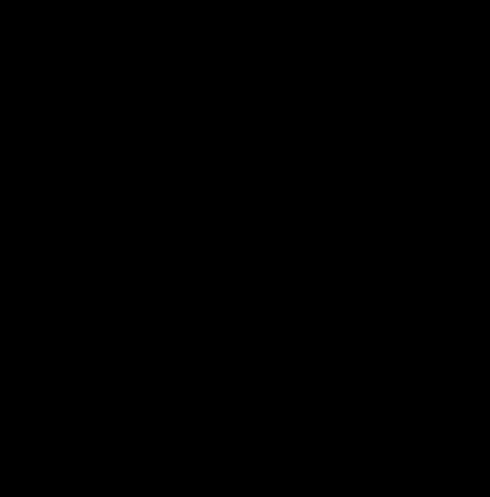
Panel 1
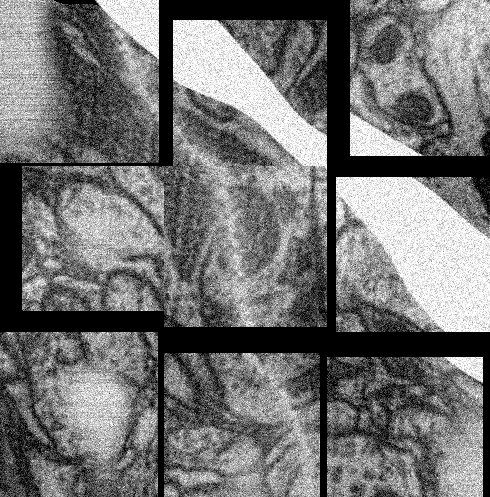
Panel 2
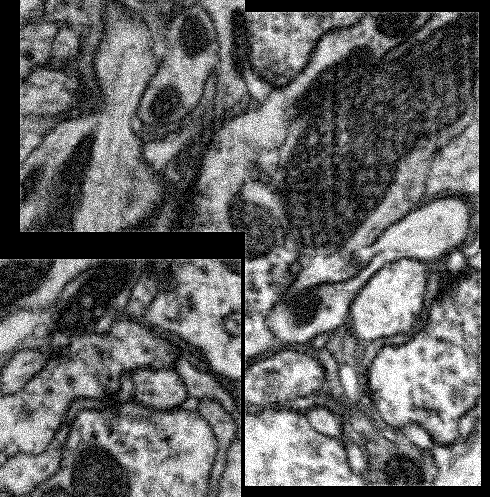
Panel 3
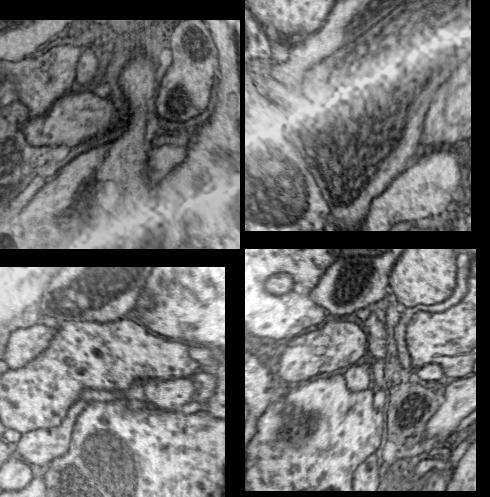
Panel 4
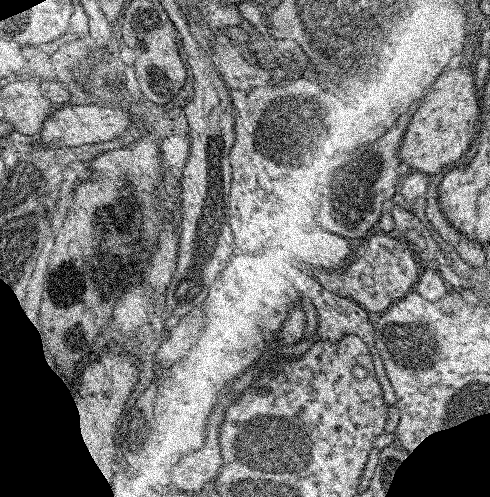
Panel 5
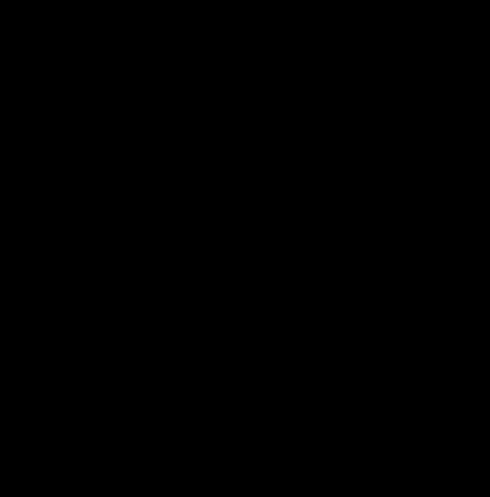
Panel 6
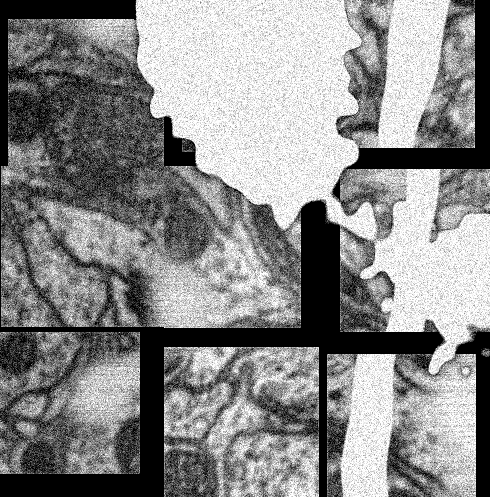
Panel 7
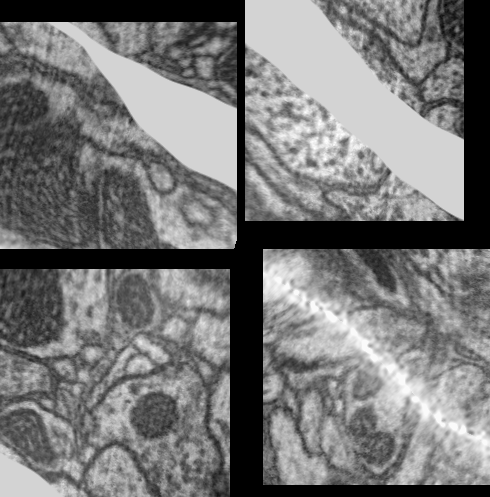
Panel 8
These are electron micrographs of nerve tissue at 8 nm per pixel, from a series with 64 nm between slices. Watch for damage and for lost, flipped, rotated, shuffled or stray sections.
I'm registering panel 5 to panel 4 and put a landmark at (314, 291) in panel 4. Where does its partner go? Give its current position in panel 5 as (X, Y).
(321, 217)

